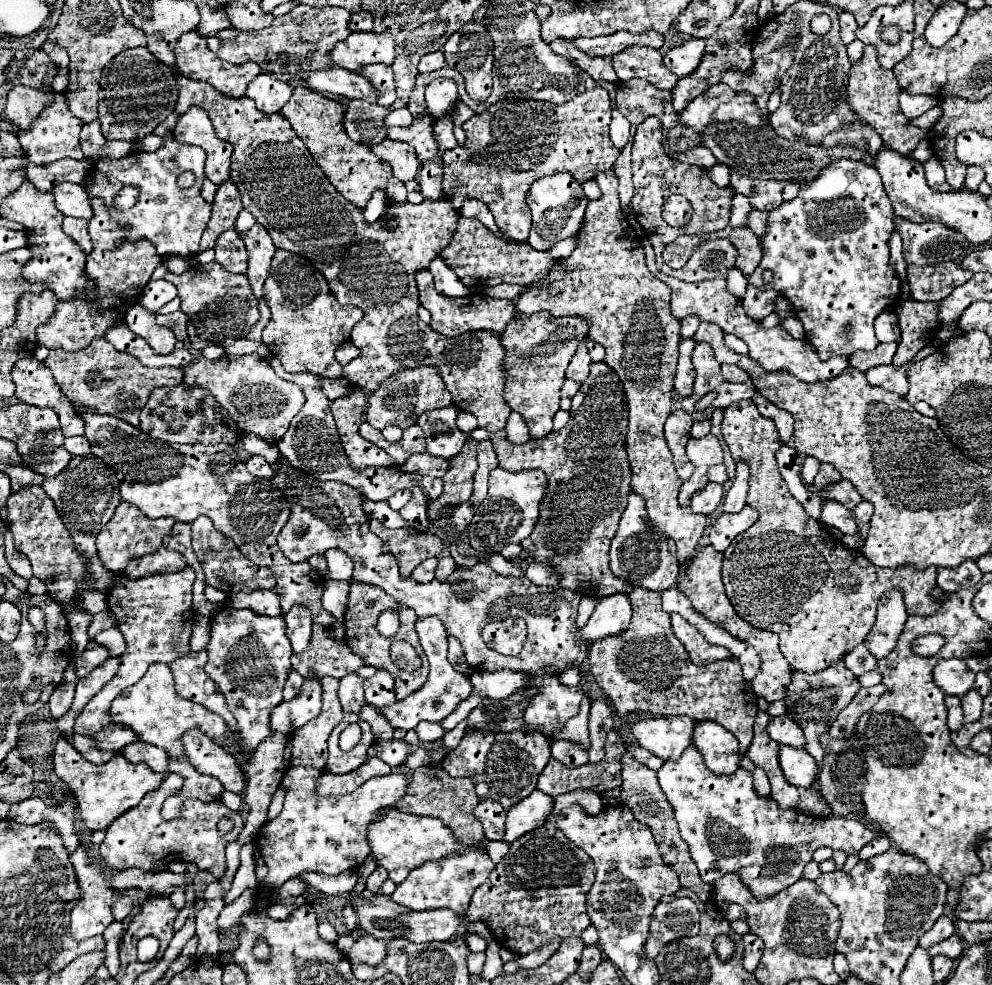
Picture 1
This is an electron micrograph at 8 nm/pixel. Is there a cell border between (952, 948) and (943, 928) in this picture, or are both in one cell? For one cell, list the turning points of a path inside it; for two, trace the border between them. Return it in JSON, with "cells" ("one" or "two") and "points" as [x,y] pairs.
{"cells":"two","points":[[928,950],[930,947],[933,947],[934,945],[941,943],[942,941],[948,940],[952,935],[955,934]]}

